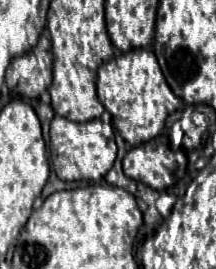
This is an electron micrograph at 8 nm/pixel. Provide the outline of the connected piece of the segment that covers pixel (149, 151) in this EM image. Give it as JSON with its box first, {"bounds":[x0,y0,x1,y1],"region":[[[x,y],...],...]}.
{"bounds":[122,134,186,192],"region":[[[167,134],[131,148],[122,160],[123,172],[129,178],[143,182],[157,192],[163,192],[175,184],[175,170],[185,168],[186,165],[185,151],[171,149]]]}

